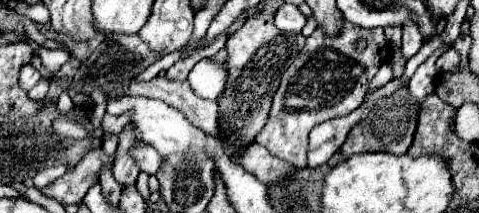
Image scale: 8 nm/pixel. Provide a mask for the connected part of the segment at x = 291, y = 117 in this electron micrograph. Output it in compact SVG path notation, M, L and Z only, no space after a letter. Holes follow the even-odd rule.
M345 21L345 29L337 37L325 37L321 29L315 29L297 61L283 73L281 85L273 95L273 105L265 127L257 133L255 141L265 145L271 155L293 163L295 167L307 167L307 137L309 131L329 119L343 117L363 103L369 83L377 69L389 59L387 39L381 27L361 29ZM357 39L367 39L367 49L357 51Z

